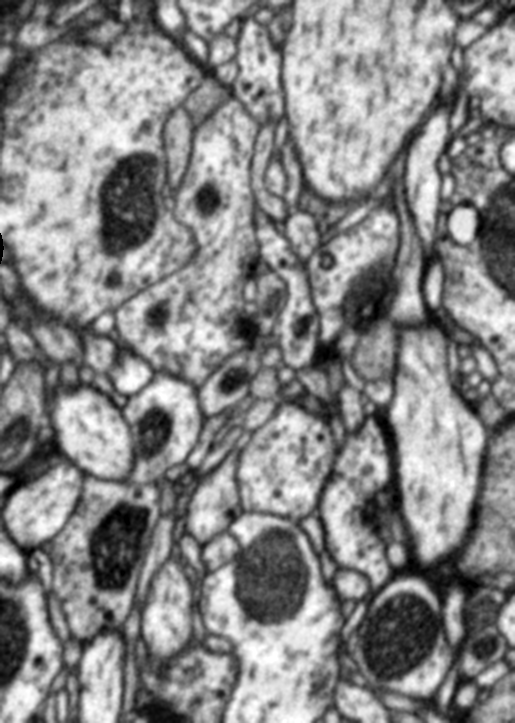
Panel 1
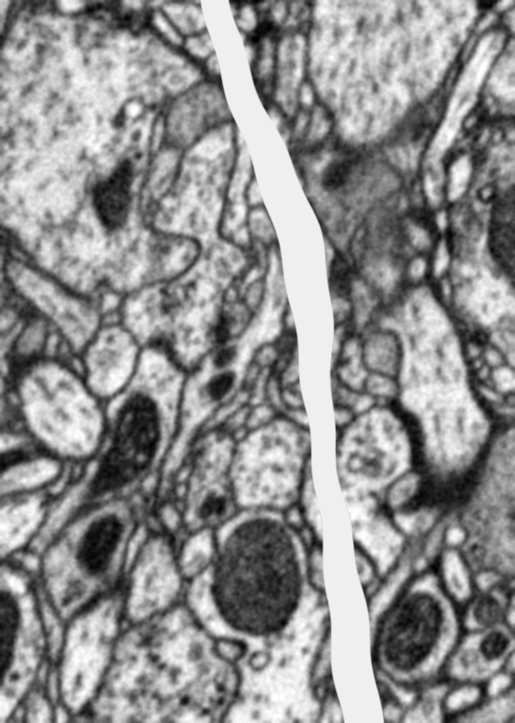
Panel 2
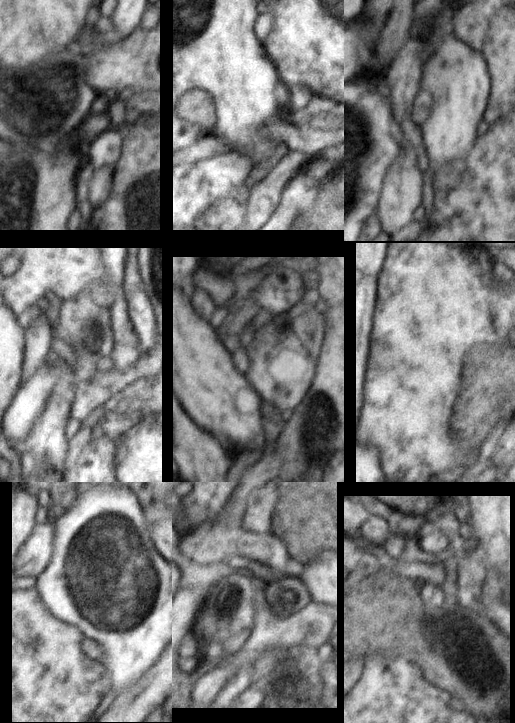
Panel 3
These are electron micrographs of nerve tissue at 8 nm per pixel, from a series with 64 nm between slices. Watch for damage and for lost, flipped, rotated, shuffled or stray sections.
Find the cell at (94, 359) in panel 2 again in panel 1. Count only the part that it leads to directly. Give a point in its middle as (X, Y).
(134, 373)

